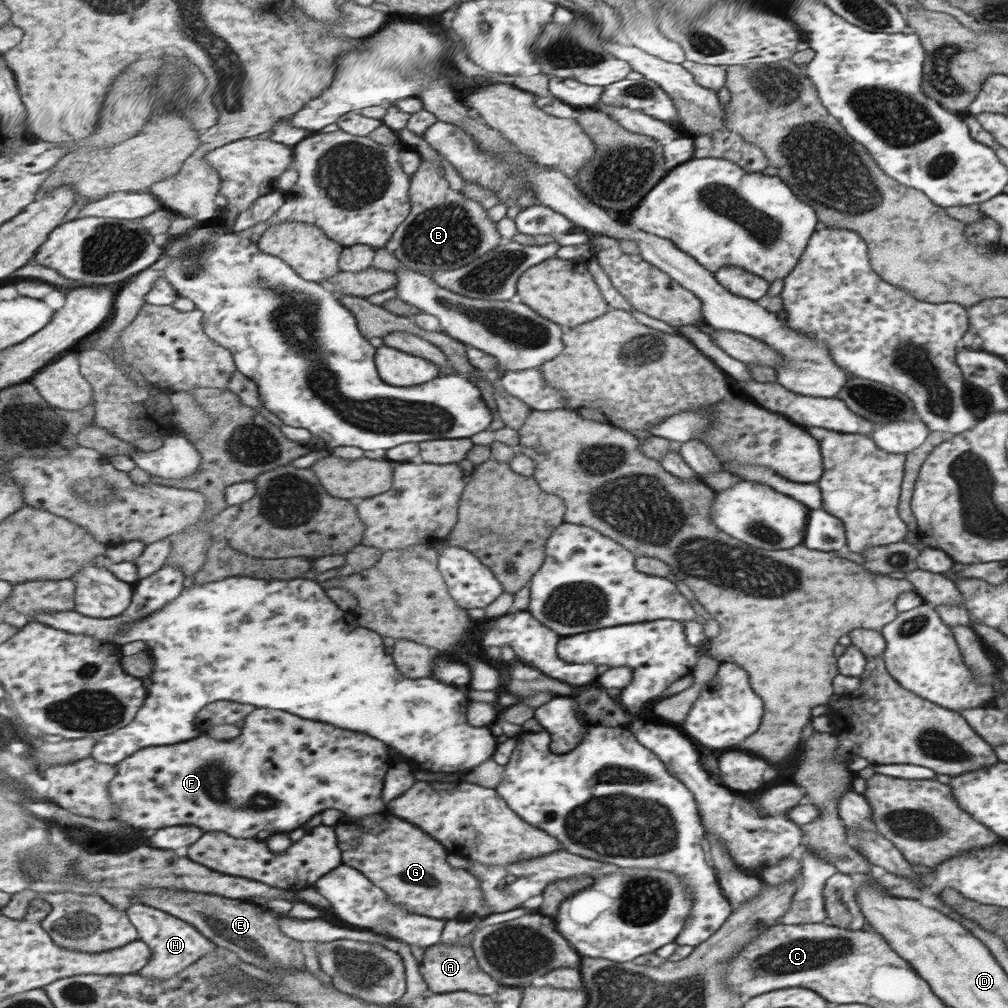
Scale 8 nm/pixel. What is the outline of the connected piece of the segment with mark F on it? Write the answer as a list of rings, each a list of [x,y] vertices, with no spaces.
[[[257,708],[253,710],[253,714],[249,714],[245,718],[242,733],[238,738],[232,741],[217,741],[207,734],[202,734],[194,740],[177,743],[176,745],[167,746],[149,746],[139,750],[133,757],[126,759],[117,766],[118,774],[116,778],[109,784],[111,787],[111,798],[114,804],[118,806],[115,814],[119,820],[123,820],[134,830],[140,828],[167,828],[169,826],[193,825],[202,828],[205,832],[226,832],[235,838],[254,838],[267,830],[273,834],[289,834],[293,830],[305,827],[305,822],[309,822],[315,815],[323,814],[325,810],[331,808],[347,812],[347,816],[353,818],[363,818],[365,816],[381,813],[385,811],[386,804],[381,802],[379,792],[381,792],[381,784],[384,784],[383,774],[389,768],[389,756],[387,756],[387,746],[367,734],[361,732],[353,732],[353,730],[343,730],[337,726],[331,726],[327,722],[313,722],[307,718],[301,718],[297,714],[289,714],[283,710],[265,710],[265,708]]]

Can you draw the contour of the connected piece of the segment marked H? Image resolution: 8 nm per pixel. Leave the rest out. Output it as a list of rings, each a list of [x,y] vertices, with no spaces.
[[[135,902],[127,912],[131,922],[140,932],[140,939],[148,943],[153,950],[151,961],[139,972],[139,975],[145,975],[149,979],[169,979],[179,974],[179,971],[195,964],[203,955],[213,951],[217,946],[195,926],[169,912],[139,902]]]

